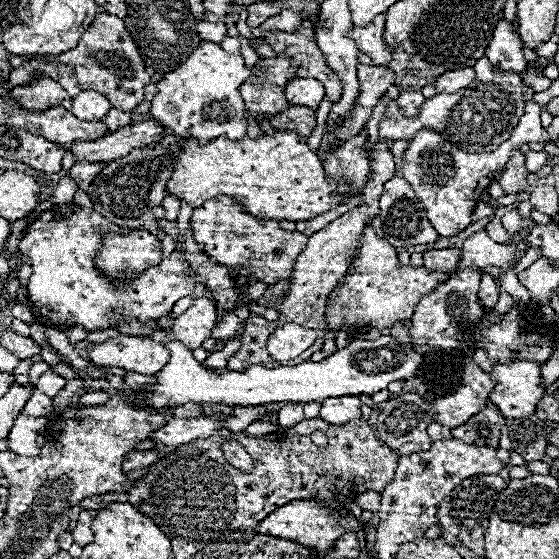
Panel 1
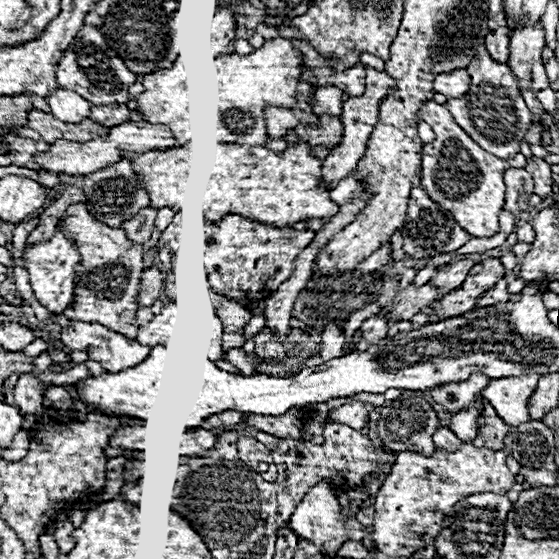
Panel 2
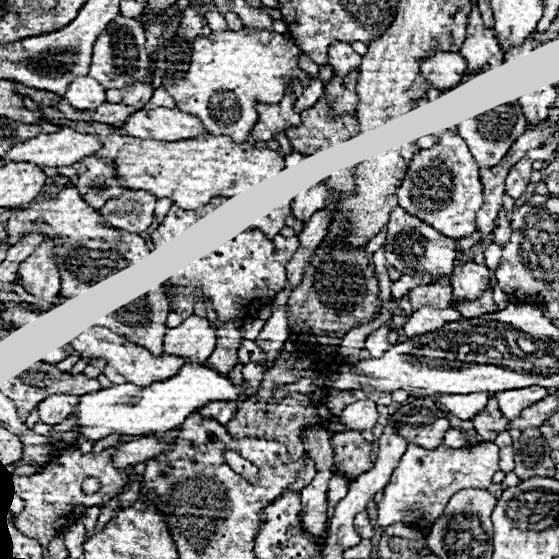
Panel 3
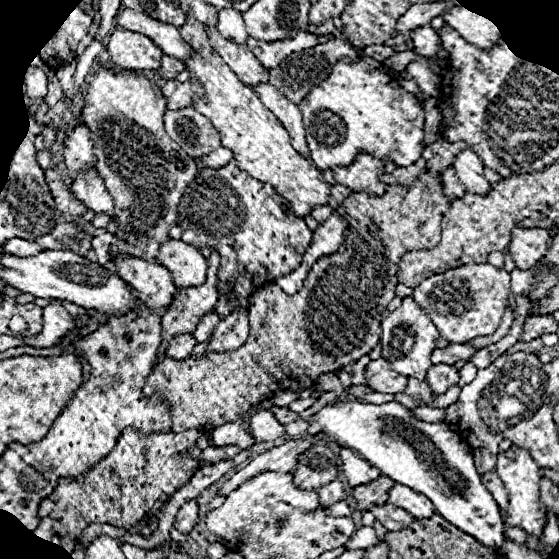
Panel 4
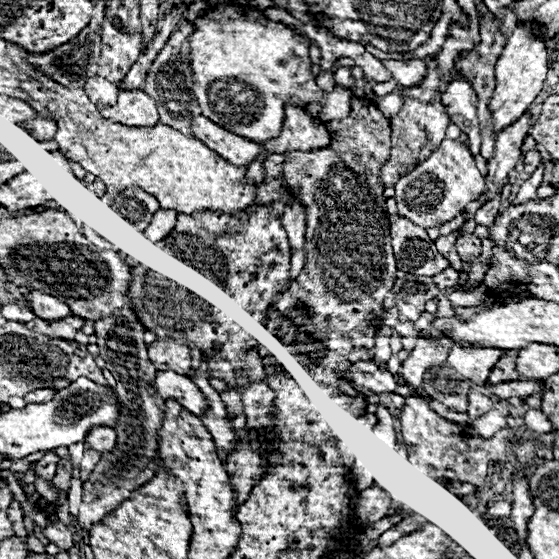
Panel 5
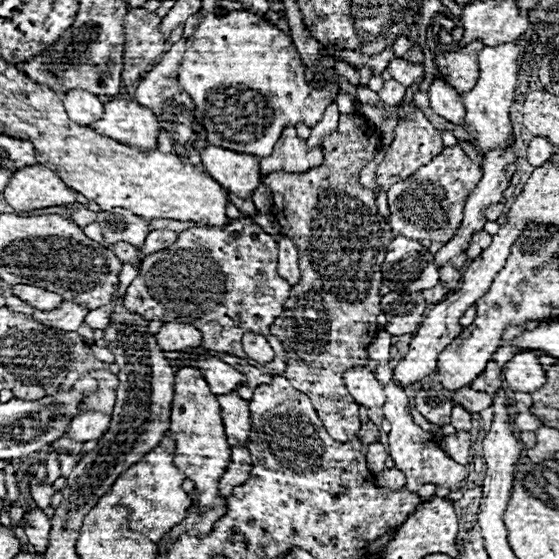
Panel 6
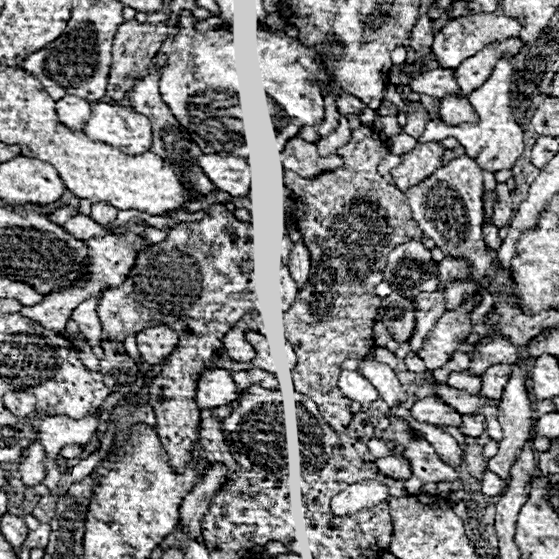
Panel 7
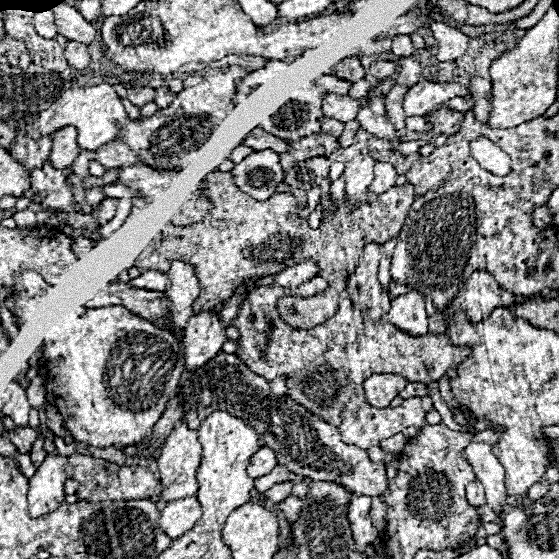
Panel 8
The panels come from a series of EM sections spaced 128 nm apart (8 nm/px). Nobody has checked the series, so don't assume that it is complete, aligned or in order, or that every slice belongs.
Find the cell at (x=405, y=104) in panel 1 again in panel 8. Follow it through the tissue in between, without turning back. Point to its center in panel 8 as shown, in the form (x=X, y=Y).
(x=179, y=135)

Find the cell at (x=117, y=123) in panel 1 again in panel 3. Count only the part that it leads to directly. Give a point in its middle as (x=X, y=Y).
(x=137, y=95)

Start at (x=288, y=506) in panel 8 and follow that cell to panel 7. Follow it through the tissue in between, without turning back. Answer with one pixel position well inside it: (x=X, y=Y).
(x=64, y=215)

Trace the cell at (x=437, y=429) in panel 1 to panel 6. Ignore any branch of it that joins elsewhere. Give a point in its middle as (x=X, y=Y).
(x=460, y=418)

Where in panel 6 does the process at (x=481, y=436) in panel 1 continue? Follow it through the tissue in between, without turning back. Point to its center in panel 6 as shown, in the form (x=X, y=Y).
(x=492, y=379)

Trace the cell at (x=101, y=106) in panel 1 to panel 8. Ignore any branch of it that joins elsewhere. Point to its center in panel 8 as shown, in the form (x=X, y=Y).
(x=177, y=517)

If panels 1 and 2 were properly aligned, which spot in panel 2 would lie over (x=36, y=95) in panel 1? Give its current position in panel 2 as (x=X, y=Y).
(x=11, y=97)

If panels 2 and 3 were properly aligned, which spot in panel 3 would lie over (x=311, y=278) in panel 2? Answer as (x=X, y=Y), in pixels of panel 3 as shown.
(x=307, y=284)

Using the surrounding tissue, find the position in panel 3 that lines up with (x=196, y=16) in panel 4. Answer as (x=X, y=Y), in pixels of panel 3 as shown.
(x=53, y=112)

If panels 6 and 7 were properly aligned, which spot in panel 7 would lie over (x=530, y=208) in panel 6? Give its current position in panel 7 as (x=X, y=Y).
(x=536, y=211)

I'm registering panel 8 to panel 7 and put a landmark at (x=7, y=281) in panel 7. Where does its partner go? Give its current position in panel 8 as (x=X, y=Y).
(x=360, y=531)

